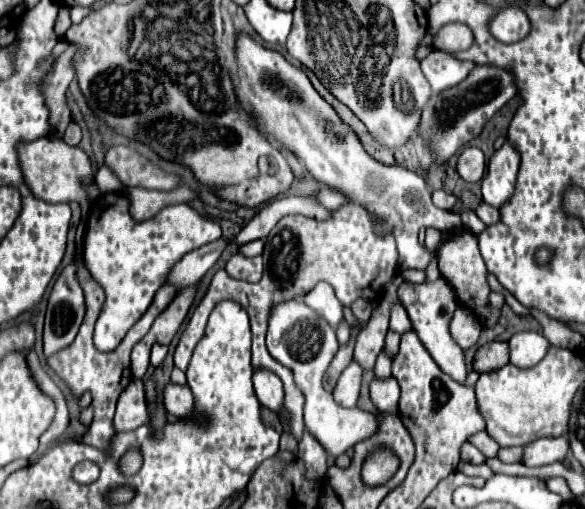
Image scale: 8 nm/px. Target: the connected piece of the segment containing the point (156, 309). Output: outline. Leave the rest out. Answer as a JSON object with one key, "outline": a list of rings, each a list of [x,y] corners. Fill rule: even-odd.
{"outline":[[[79,256],[79,272],[77,272],[77,276],[79,276],[79,284],[81,284],[81,288],[83,288],[83,292],[85,292],[85,320],[83,320],[83,324],[81,324],[81,328],[79,328],[79,334],[77,334],[77,338],[73,340],[73,344],[67,346],[67,348],[63,348],[61,352],[53,354],[53,356],[47,360],[47,364],[49,364],[49,368],[69,386],[69,390],[73,392],[73,396],[79,398],[83,392],[91,392],[91,396],[93,396],[93,402],[91,402],[91,406],[93,406],[93,422],[91,422],[89,430],[81,436],[81,442],[85,442],[85,444],[89,444],[89,446],[93,446],[93,448],[109,454],[109,452],[111,452],[111,442],[113,442],[113,438],[115,438],[115,434],[117,434],[117,430],[113,428],[115,404],[117,404],[117,398],[119,398],[121,390],[131,382],[131,368],[129,368],[131,350],[133,350],[133,346],[149,332],[153,320],[165,310],[167,304],[171,304],[171,300],[177,296],[177,292],[179,292],[181,288],[177,288],[177,286],[161,286],[159,292],[155,294],[153,304],[151,304],[149,310],[143,314],[143,318],[127,332],[127,336],[125,336],[125,340],[121,342],[121,346],[115,348],[113,352],[99,352],[99,350],[95,348],[91,336],[93,336],[96,320],[105,301],[105,293],[103,288],[91,278],[91,274],[87,272],[87,268],[83,266],[81,256]]]}

